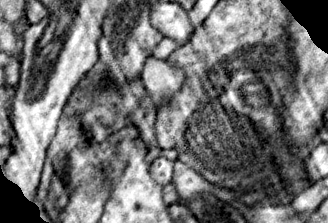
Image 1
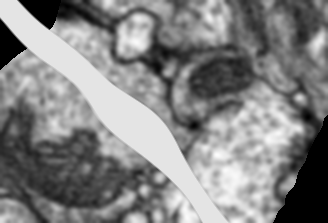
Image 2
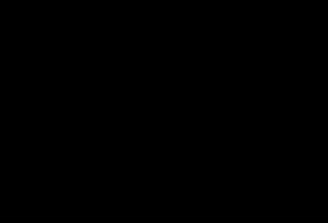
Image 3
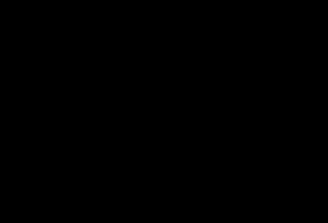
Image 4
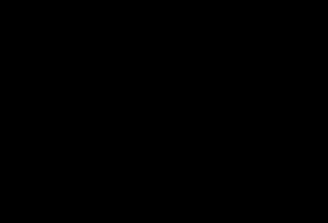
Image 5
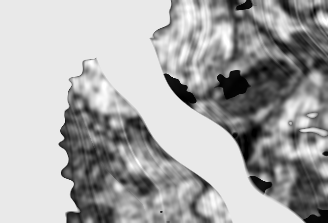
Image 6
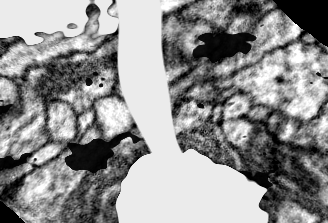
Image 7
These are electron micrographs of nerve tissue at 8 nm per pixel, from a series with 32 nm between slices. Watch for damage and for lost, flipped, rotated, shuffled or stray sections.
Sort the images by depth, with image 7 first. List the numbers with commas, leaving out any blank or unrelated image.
7, 1, 2, 6

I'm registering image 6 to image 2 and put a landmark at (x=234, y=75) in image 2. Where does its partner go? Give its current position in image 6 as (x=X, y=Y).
(x=265, y=76)

